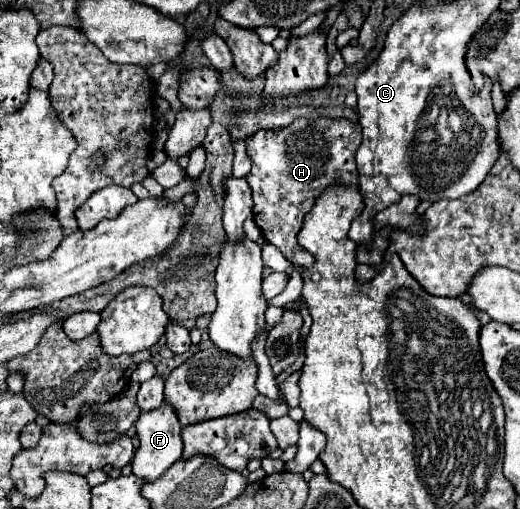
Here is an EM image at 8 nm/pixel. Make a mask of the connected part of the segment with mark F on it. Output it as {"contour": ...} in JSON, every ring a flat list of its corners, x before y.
{"contour":[[165,401,161,407,141,413,135,423,137,435,139,435,139,449,135,451,135,457,131,461,133,473,145,481,155,481,159,475,163,475,175,461,179,461,183,443,181,443,181,425,175,415,175,409]]}

